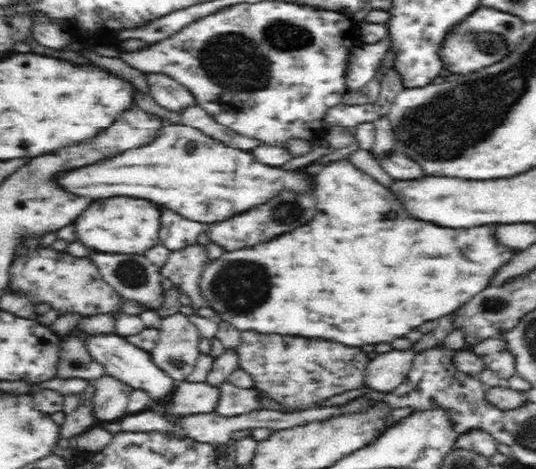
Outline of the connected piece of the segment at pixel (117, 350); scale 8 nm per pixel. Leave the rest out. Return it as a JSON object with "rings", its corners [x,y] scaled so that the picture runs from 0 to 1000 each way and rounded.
{"rings":[[[138,697],[129,714],[140,714],[140,721],[153,721],[153,736],[183,774],[196,783],[196,793],[216,808],[237,817],[243,825],[267,829],[280,844],[282,855],[310,851],[325,829],[325,814],[306,789],[295,785],[284,772],[278,751],[243,731],[239,723],[224,714],[201,708],[157,708],[151,697]]]}

